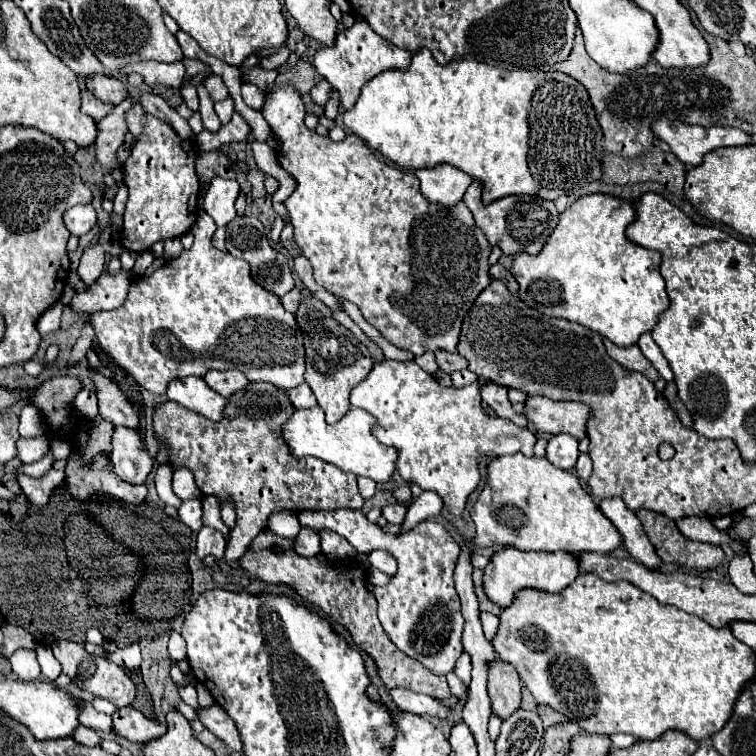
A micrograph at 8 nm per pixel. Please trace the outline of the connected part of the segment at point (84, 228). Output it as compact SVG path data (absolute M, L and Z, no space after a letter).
M91 204L73 206L69 212L65 212L65 226L75 236L87 234L95 226L95 222L97 222L97 216L95 216L95 208Z

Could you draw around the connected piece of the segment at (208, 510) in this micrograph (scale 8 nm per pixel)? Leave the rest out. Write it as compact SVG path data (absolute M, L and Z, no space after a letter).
M203 496L202 498L202 521L205 526L219 530L224 539L228 540L230 529L224 524L220 515L220 504L215 496Z

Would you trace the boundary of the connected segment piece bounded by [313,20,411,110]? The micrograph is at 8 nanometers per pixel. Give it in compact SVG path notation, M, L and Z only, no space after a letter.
M365 20L355 22L353 28L349 28L349 30L341 30L335 38L335 44L321 46L313 58L317 72L339 92L341 104L347 110L357 102L365 82L375 78L383 70L407 68L409 62L411 62L411 54L407 50L403 50L403 48L395 46L393 42L389 42L387 38L379 36Z

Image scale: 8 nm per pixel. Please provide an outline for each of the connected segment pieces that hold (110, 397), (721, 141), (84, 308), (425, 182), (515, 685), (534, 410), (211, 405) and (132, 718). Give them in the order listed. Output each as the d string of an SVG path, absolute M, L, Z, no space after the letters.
M89 368L89 378L93 382L93 390L99 400L101 418L115 426L127 426L127 428L137 430L139 416L137 416L133 404L129 404L127 398L121 394L117 384L113 384L97 368Z
M659 120L651 124L657 140L665 142L671 152L685 164L697 166L703 162L703 156L721 146L743 146L751 144L749 134L739 128L723 126L691 126L679 120Z
M121 270L117 274L103 272L93 286L73 296L71 308L75 312L93 314L97 310L115 310L123 306L127 298L127 290L131 286L131 276L133 276L133 270Z
M439 164L435 168L417 170L415 176L421 180L421 192L429 202L455 206L471 184L471 176L451 164Z
M495 658L493 666L489 668L489 682L487 682L491 710L501 720L507 720L513 712L521 708L521 680L513 666Z
M529 396L525 402L525 414L529 422L537 426L539 432L545 434L567 432L577 440L581 440L585 434L589 408L581 402L567 402L567 400L557 402L545 396Z
M195 376L173 380L165 394L169 400L197 414L203 414L205 418L211 418L211 420L219 420L219 416L223 414L223 406L227 402L217 392L209 390L203 378L195 378Z
M131 706L119 708L113 714L113 724L115 724L117 736L131 740L131 742L147 742L147 740L159 738L167 731L165 724L159 724L159 722L145 718L139 710L135 710Z

